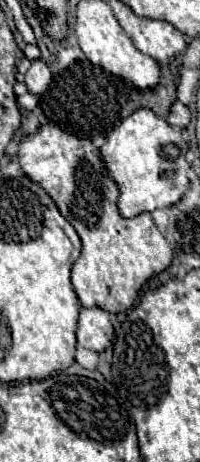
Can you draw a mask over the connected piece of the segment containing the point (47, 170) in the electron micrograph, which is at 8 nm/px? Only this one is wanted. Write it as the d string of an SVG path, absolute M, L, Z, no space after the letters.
M44 124L38 128L36 134L32 134L26 142L20 142L16 160L20 162L26 176L30 176L34 182L38 182L58 204L60 212L66 216L66 220L76 228L80 240L82 240L82 254L72 266L72 286L74 292L84 308L106 308L110 314L126 312L134 306L140 288L158 272L164 272L172 264L172 248L168 246L166 238L158 232L148 212L136 216L136 218L122 218L118 214L118 188L112 182L112 178L106 172L104 162L100 160L98 148L86 140L76 138L72 134L66 134L58 126Z

